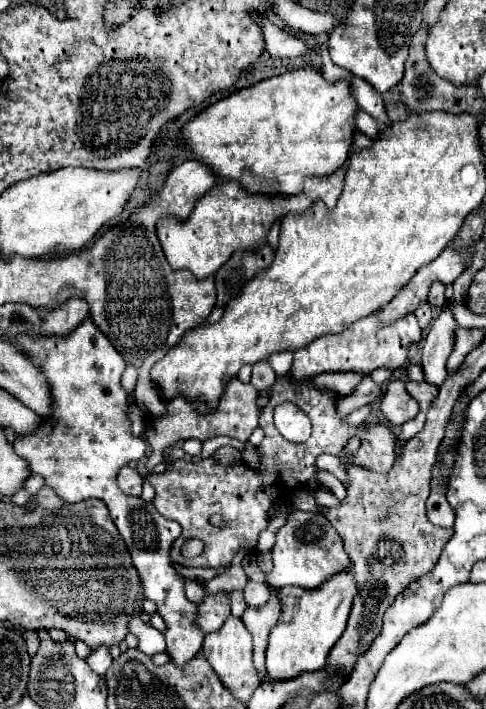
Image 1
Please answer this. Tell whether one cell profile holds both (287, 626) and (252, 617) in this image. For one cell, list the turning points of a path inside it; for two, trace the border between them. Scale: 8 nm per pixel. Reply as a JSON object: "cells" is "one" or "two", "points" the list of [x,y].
{"cells":"two","points":[[267,681],[266,649],[268,646],[268,639],[271,630],[277,625],[281,613],[281,601],[278,595],[278,589]]}

